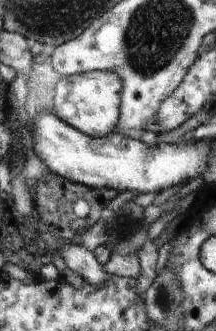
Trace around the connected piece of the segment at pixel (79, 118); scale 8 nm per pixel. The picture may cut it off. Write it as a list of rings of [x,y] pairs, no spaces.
[[[99,70],[62,76],[54,88],[55,116],[90,137],[107,136],[114,132],[118,124],[121,87],[121,80],[115,72]]]

